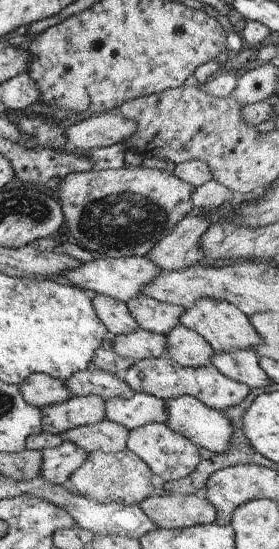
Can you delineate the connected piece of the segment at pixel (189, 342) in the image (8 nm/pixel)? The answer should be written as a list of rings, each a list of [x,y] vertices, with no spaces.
[[[178,324],[167,335],[167,356],[183,367],[204,367],[211,364],[214,348],[195,330]]]

